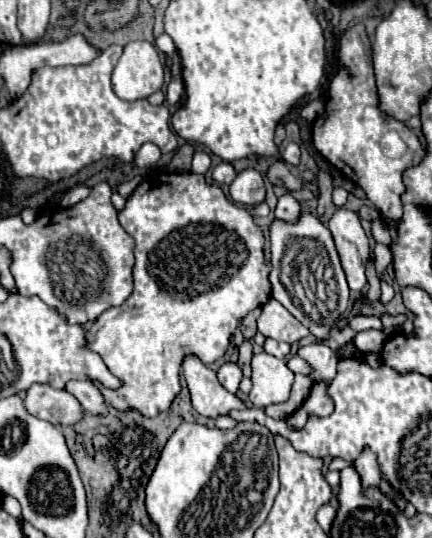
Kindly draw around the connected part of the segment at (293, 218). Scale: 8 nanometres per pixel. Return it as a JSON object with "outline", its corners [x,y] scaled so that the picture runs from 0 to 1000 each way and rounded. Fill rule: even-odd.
{"outline":[[[657,361],[653,368],[644,368],[644,383],[639,383],[634,398],[653,413],[685,416],[694,405],[694,379],[676,368],[676,361]]]}

